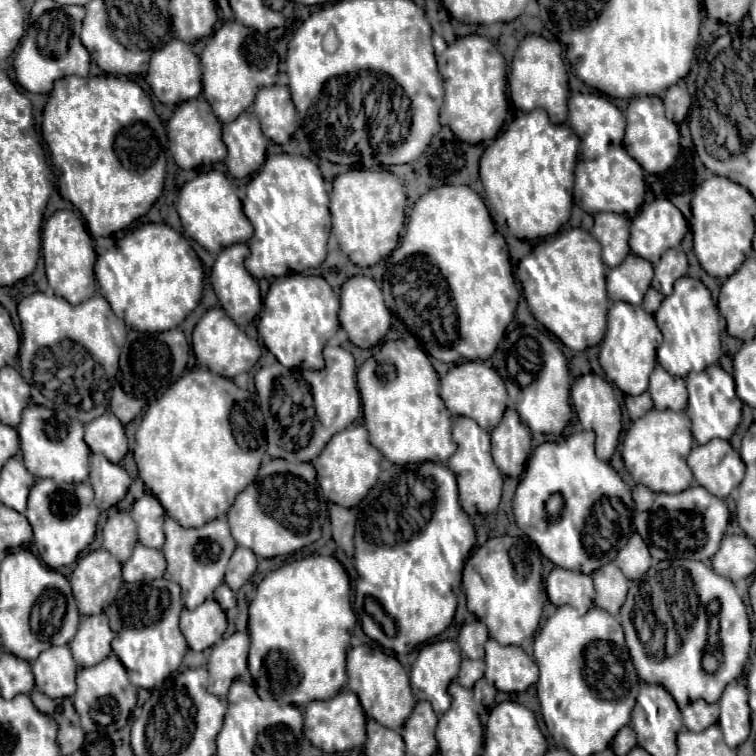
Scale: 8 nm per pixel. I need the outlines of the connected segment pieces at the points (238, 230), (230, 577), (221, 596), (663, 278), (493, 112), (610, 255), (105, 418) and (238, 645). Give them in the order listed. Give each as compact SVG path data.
M209 171L187 181L179 191L177 213L181 217L185 235L195 239L203 249L213 255L217 255L227 245L245 243L253 235L253 227L241 209L241 201L235 193L235 187L221 171Z
M237 547L233 557L231 557L231 561L229 561L225 583L233 591L239 591L251 579L255 569L257 569L257 559L255 559L253 551L245 549L245 547Z
M221 583L217 589L215 589L215 601L221 605L221 609L233 609L235 607L235 593L225 585Z
M667 249L655 265L653 287L663 295L671 295L673 283L687 273L687 257L681 249Z
M483 35L459 37L437 59L445 83L445 103L441 109L443 121L465 143L483 143L497 135L507 115L507 77L505 59L495 45Z
M597 213L593 237L601 243L603 263L617 267L629 253L629 219L617 213Z
M105 411L101 417L85 425L85 443L93 453L101 453L113 463L119 463L127 453L123 425L117 421L117 417L113 417L111 411Z
M233 633L227 639L221 639L213 645L207 671L209 671L209 693L219 699L227 697L227 691L235 679L247 677L247 653L249 653L249 635Z

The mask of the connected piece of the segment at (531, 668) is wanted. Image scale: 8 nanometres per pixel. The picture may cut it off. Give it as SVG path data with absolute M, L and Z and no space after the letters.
M489 639L485 643L485 653L485 679L493 683L499 691L525 691L539 677L539 669L533 657L529 657L521 647L505 647Z

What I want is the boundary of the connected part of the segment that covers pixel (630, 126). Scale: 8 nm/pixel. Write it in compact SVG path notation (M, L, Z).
M633 97L625 111L627 131L623 145L627 153L647 171L647 173L663 173L667 171L679 153L679 129L677 123L665 117L665 107L659 97Z

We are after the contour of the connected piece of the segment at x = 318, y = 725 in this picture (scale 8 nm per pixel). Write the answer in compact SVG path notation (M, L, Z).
M339 691L325 701L311 701L305 707L305 737L325 753L341 753L365 743L365 713L353 691Z

